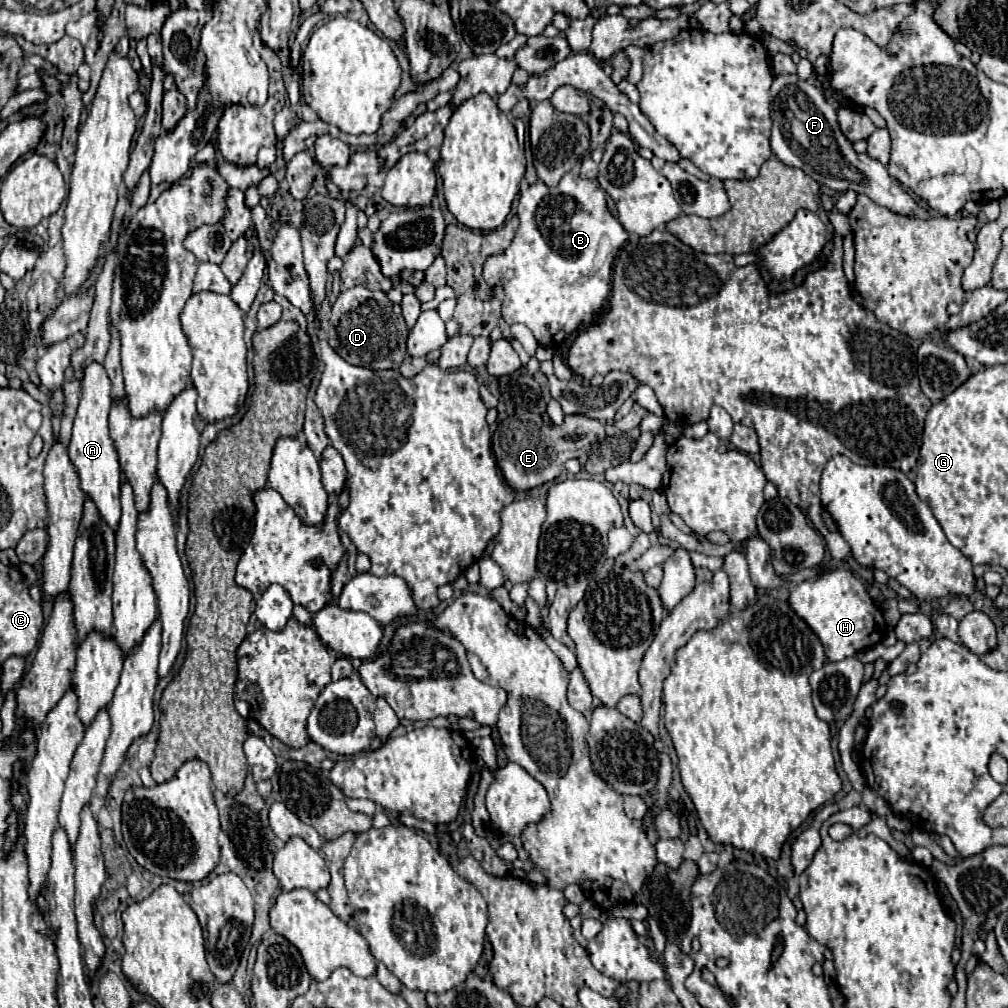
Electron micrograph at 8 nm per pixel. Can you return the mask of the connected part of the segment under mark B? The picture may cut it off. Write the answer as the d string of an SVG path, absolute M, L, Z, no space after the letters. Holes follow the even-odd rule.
M569 171L559 185L547 187L545 183L537 181L521 191L521 199L517 205L519 229L511 245L497 255L491 255L483 265L483 279L503 287L505 299L501 307L501 317L511 323L527 325L537 343L543 347L555 347L565 337L575 333L581 327L599 319L601 311L605 311L611 295L611 269L619 247L627 241L627 231L623 225L609 213L605 191L589 179L581 179L579 173ZM573 199L573 215L565 215L561 207L563 201Z

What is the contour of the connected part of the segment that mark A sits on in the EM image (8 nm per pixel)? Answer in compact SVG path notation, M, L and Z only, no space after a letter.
M89 363L83 371L81 379L81 397L73 423L73 437L69 441L69 457L79 469L81 489L89 495L99 509L99 515L111 529L117 529L121 517L119 505L119 487L121 487L121 467L117 459L117 449L113 447L113 439L109 437L109 407L111 407L111 381L103 367L103 363Z

